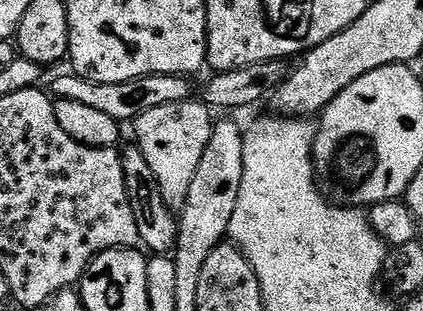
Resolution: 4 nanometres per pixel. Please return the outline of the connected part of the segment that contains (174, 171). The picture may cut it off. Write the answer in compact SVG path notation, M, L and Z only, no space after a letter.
M199 99L169 103L142 113L135 118L133 128L134 140L145 155L145 163L149 163L149 171L157 175L161 199L165 199L173 211L182 209L185 199L189 199L189 187L193 183L193 174L197 172L197 163L201 163L201 155L205 155L205 143L211 138L212 110Z

